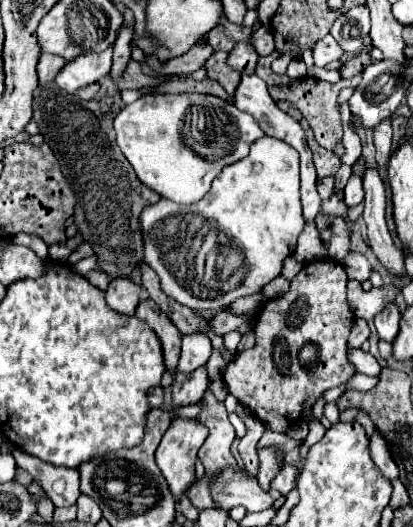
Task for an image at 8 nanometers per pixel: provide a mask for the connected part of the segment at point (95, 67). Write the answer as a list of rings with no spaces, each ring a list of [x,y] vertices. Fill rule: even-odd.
[[[114,44],[101,54],[77,56],[77,60],[67,62],[55,80],[57,86],[69,94],[75,94],[79,88],[97,82],[99,78],[103,78],[111,70],[113,52]]]

